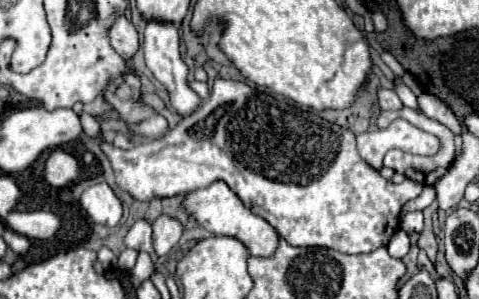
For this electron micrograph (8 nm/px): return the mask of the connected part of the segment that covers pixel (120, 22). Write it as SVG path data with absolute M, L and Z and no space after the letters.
M119 17L111 31L109 31L109 39L111 39L111 45L113 49L127 61L133 59L133 55L137 53L139 49L139 35L137 35L137 29L131 25L131 21L127 21L125 17Z

